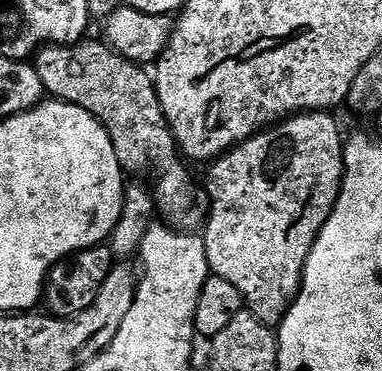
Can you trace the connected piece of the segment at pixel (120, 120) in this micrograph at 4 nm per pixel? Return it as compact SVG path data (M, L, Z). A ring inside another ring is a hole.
M83 39L77 45L48 45L37 50L32 64L40 75L43 90L55 101L67 101L76 107L88 111L108 131L112 147L116 147L116 159L123 170L138 173L141 169L154 169L154 187L152 196L157 216L171 229L179 231L197 230L200 225L200 213L194 206L194 189L190 186L190 177L186 174L180 150L174 144L170 133L170 124L166 121L160 107L158 93L154 89L153 76L143 66L122 57L101 40Z

